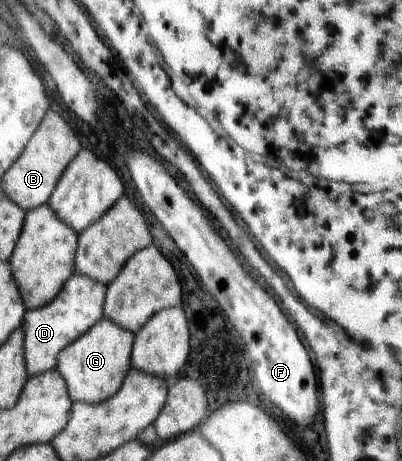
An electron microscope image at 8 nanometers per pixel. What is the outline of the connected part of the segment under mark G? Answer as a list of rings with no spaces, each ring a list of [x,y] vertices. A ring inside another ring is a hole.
[[[104,318],[79,340],[63,349],[58,357],[57,370],[67,382],[73,403],[101,404],[112,398],[131,369],[131,345],[134,345],[133,332]]]

